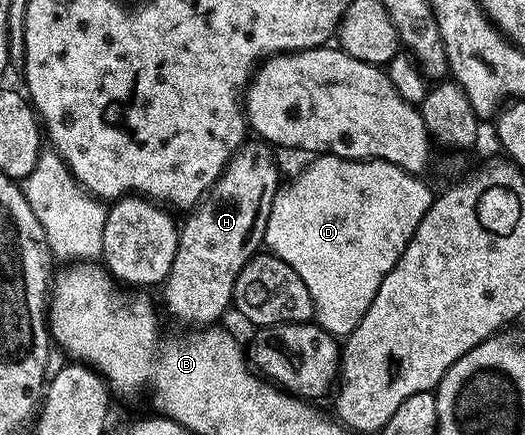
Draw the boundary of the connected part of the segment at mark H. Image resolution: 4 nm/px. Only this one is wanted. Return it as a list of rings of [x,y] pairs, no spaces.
[[[247,140],[232,156],[226,165],[226,171],[212,184],[202,201],[185,215],[186,223],[181,223],[178,231],[176,260],[168,272],[162,294],[166,297],[166,310],[186,328],[205,328],[219,321],[218,317],[231,309],[236,288],[236,276],[248,264],[248,260],[263,249],[266,241],[266,225],[274,195],[280,189],[278,182],[278,162],[274,159],[275,151],[261,140]]]

